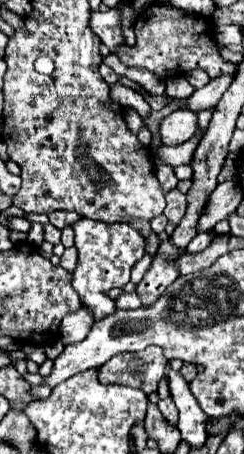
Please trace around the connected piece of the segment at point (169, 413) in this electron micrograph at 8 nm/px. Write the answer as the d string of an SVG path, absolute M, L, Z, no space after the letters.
M170 395L166 399L160 399L158 401L158 409L162 411L162 415L164 415L166 421L170 421L172 425L176 425L178 423L178 409L176 409L174 401L170 401L170 399L172 399Z

